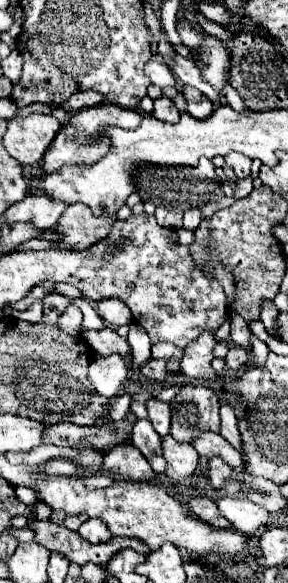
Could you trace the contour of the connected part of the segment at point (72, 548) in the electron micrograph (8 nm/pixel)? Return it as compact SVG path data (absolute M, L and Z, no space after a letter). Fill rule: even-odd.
M31 520L29 526L35 530L35 540L41 542L41 546L49 548L51 552L61 552L71 562L77 564L93 562L105 566L105 562L109 562L109 558L123 548L133 548L141 554L149 554L149 550L145 550L141 542L133 542L133 538L113 538L111 542L105 544L91 544L81 538L76 531L67 530L65 526L57 526L51 520Z

